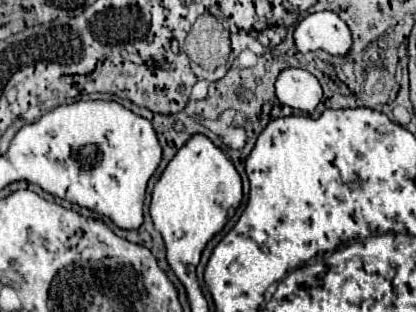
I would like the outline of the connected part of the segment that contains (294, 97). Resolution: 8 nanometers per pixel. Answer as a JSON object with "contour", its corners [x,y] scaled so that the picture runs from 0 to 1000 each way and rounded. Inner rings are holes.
{"contour":[[[680,224],[666,244],[661,295],[671,327],[738,365],[752,365],[772,327],[767,263],[748,231],[728,224]]]}

